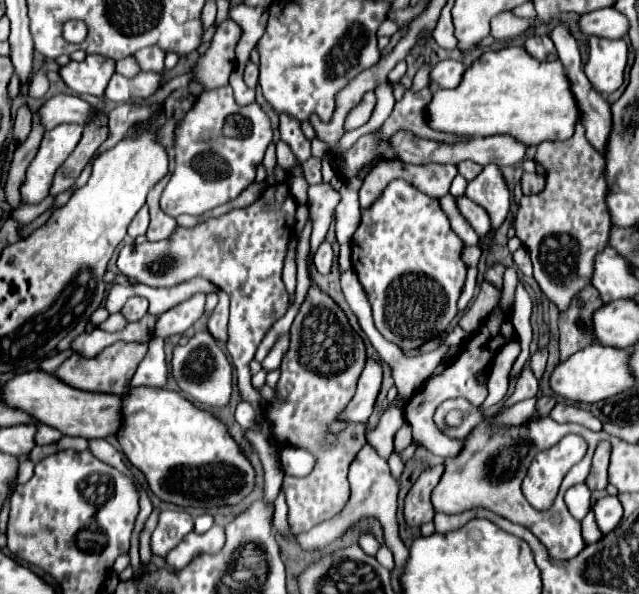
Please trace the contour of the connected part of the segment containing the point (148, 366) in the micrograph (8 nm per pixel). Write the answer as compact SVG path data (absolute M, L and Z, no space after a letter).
M154 336L150 340L150 352L138 364L138 370L130 382L132 388L138 386L154 386L154 388L164 388L168 382L168 366L166 366L166 356L164 356L164 340Z

